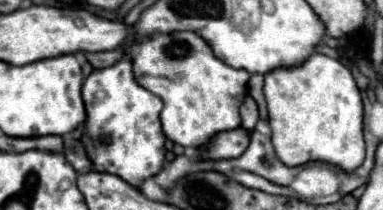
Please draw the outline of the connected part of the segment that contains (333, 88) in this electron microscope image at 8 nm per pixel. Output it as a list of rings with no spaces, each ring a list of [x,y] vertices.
[[[310,54],[300,66],[282,66],[264,74],[268,122],[278,158],[286,166],[322,160],[346,172],[364,162],[362,98],[352,72],[324,54]]]

